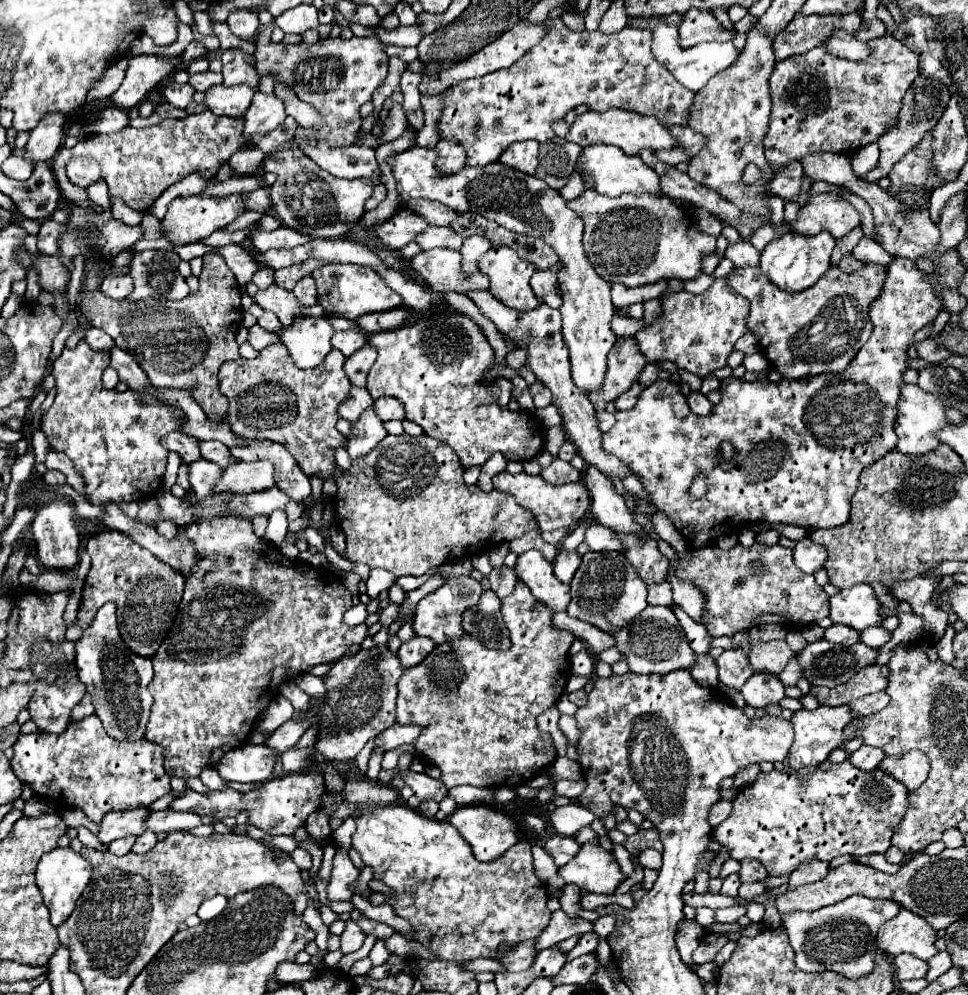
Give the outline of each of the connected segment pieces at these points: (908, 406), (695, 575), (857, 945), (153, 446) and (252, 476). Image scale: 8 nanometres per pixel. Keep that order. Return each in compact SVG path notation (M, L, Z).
M903 385L899 405L897 405L897 423L895 431L899 437L897 451L905 455L923 455L939 447L937 433L947 425L947 415L945 415L945 405L939 403L939 399L927 391L923 391L919 385Z
M755 541L751 547L735 545L729 551L723 551L715 545L691 551L679 565L679 575L683 579L693 581L703 597L705 597L705 607L703 607L703 625L713 637L727 635L731 637L739 629L749 629L757 625L767 625L767 623L777 623L783 627L807 627L823 617L829 615L829 597L825 595L823 587L819 587L813 579L813 575L807 575L799 571L793 563L793 551L785 549L783 545L763 545Z
M851 895L839 903L821 907L819 911L789 911L781 915L781 925L789 933L789 943L795 949L795 963L803 971L821 973L835 971L849 979L869 975L877 957L877 933L883 923L899 913L901 905L887 899L869 899Z
M79 341L73 349L63 349L63 353L53 363L51 375L55 377L55 403L45 413L41 421L41 429L47 435L53 451L63 451L73 461L75 469L83 475L87 499L95 505L99 503L123 503L123 501L139 501L153 497L163 485L163 473L167 467L167 449L161 445L161 437L169 431L175 431L181 419L181 413L157 405L143 405L139 395L133 391L119 393L115 389L105 389L101 385L101 375L109 365L109 351L95 351L85 341Z
M265 459L251 461L251 463L245 463L245 461L233 463L223 471L223 477L215 487L215 493L229 491L229 493L245 495L253 491L263 491L275 485L273 473L275 473L275 467Z

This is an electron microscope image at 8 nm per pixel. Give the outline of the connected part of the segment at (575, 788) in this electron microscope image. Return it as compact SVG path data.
M561 779L555 783L555 795L565 795L567 799L575 801L581 793L583 793L583 779L581 781L567 781L567 779Z

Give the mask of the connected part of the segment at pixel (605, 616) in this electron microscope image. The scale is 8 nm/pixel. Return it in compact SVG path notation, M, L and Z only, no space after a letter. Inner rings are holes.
M589 551L583 555L579 569L571 581L571 603L567 605L567 615L583 619L599 627L601 631L613 631L635 619L647 607L647 585L639 579L637 571L619 551L599 553Z

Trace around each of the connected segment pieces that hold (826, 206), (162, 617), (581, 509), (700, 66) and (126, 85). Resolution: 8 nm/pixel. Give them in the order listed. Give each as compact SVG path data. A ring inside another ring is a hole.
M831 193L817 195L809 199L799 215L797 225L791 229L801 235L817 235L821 231L829 231L835 239L841 239L849 231L853 231L861 223L855 207L843 199L837 199Z
M99 531L91 535L87 539L87 553L91 555L93 565L83 585L81 607L77 613L79 625L85 629L105 601L115 601L123 641L137 655L151 657L173 625L185 589L185 577L119 531Z
M507 471L495 475L493 479L493 487L499 491L505 491L509 495L513 495L521 507L529 509L539 525L541 531L547 529L559 529L559 527L571 527L575 525L579 519L585 517L587 509L589 509L589 495L587 489L583 487L583 483L567 483L567 485L549 485L547 481L543 481L539 475L527 475L527 473L517 473L511 475Z
M659 25L657 29L653 29L653 53L659 59L659 63L663 63L679 83L683 83L687 89L691 89L695 93L711 77L715 77L719 71L727 69L739 57L739 51L733 45L733 41L723 41L723 43L711 41L711 43L699 43L691 49L681 49L677 45L677 27L673 27L673 25Z
M161 55L129 57L127 75L121 87L111 95L113 103L117 103L123 109L131 109L137 103L141 103L161 79L173 73L177 59L181 57L161 57Z

